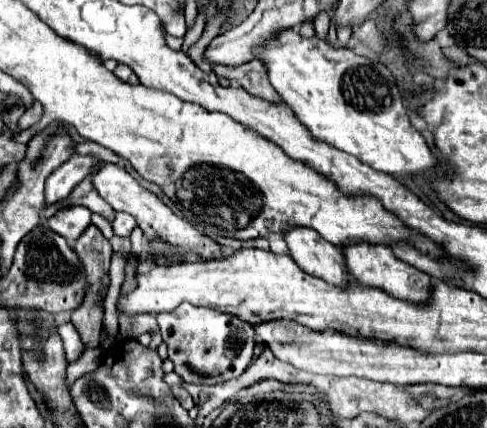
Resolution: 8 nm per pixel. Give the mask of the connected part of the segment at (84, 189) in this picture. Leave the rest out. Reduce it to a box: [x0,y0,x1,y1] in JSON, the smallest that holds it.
[59,162,115,222]

